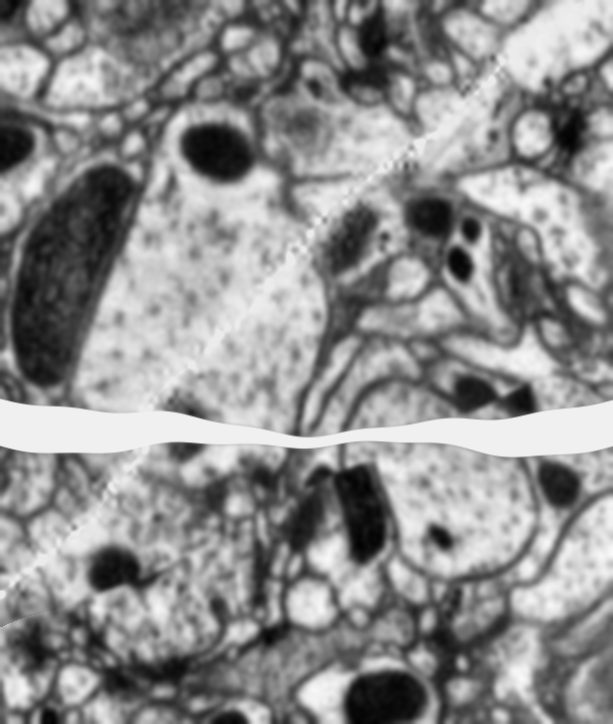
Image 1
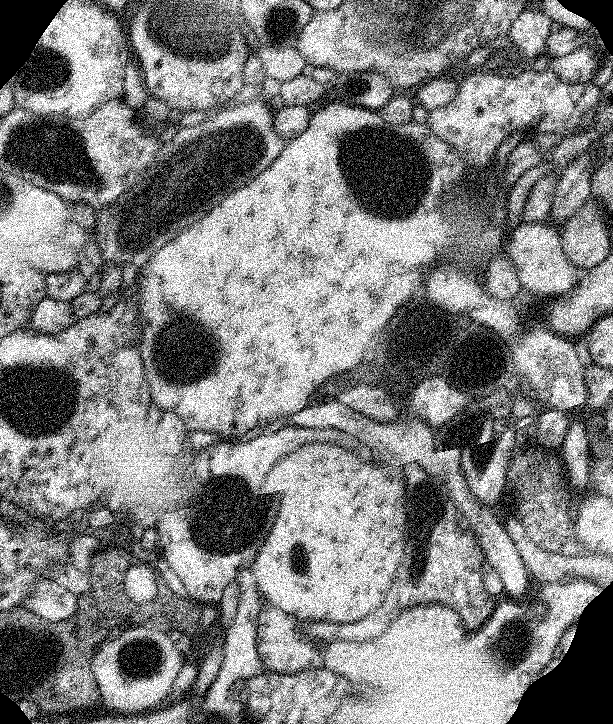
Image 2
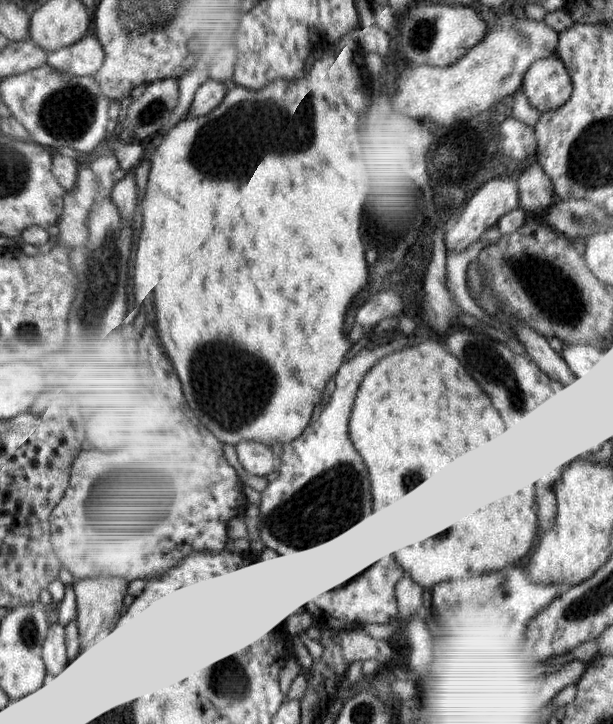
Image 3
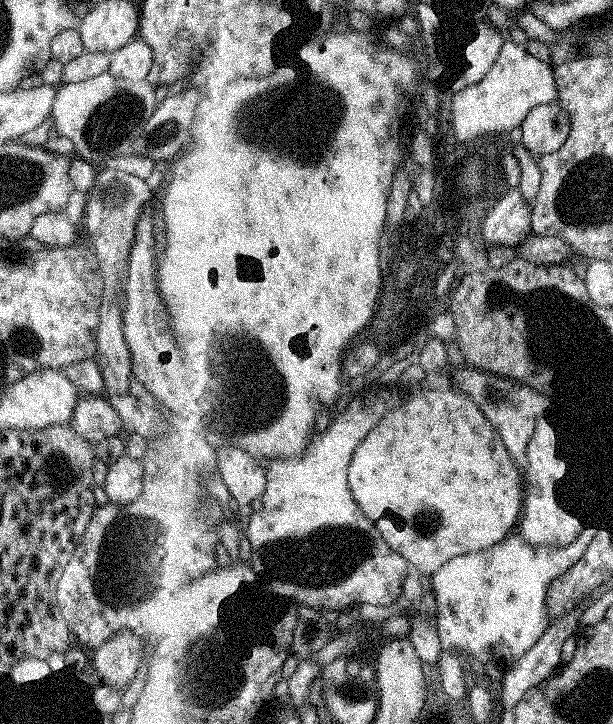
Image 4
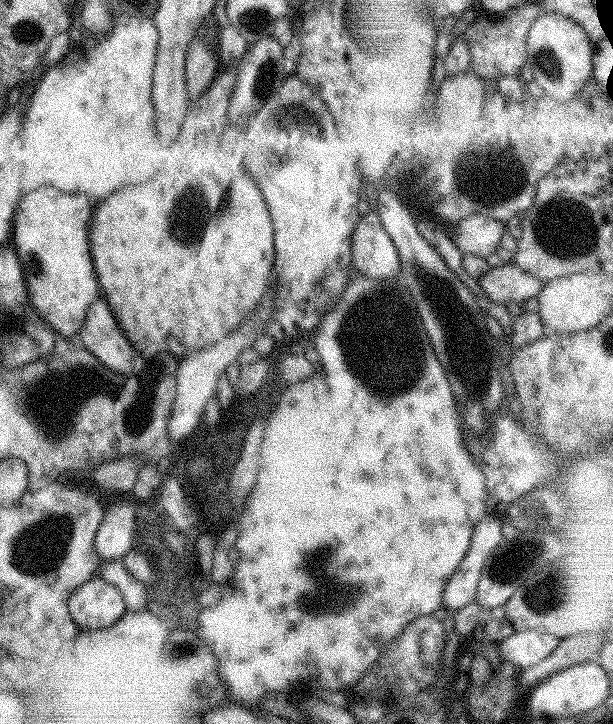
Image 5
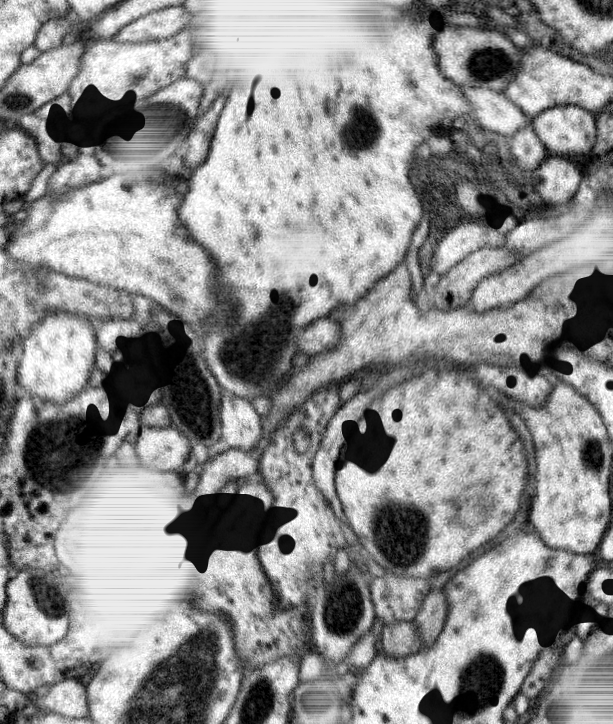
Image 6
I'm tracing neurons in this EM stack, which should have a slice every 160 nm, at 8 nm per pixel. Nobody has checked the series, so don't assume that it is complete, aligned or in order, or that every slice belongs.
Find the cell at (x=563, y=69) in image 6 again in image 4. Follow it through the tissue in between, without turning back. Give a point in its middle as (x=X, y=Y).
(x=521, y=83)

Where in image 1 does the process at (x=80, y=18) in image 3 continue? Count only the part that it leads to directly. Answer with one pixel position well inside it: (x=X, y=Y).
(x=48, y=11)

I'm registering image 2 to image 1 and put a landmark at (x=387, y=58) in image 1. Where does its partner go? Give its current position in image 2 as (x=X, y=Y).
(x=568, y=183)

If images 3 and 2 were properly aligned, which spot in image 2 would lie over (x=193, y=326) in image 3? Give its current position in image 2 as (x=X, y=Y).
(x=215, y=289)

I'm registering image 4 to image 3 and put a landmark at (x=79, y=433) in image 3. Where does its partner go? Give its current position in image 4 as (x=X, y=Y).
(x=82, y=495)

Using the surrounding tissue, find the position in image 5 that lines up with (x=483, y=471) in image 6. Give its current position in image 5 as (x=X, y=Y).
(x=127, y=275)

